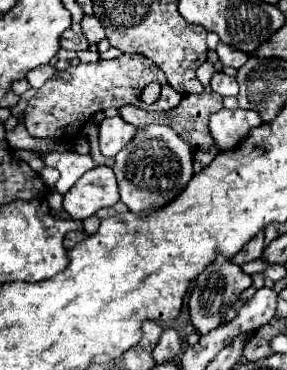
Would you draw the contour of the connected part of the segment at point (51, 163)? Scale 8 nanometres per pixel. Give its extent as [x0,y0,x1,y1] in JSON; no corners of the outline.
[43,151,97,193]

